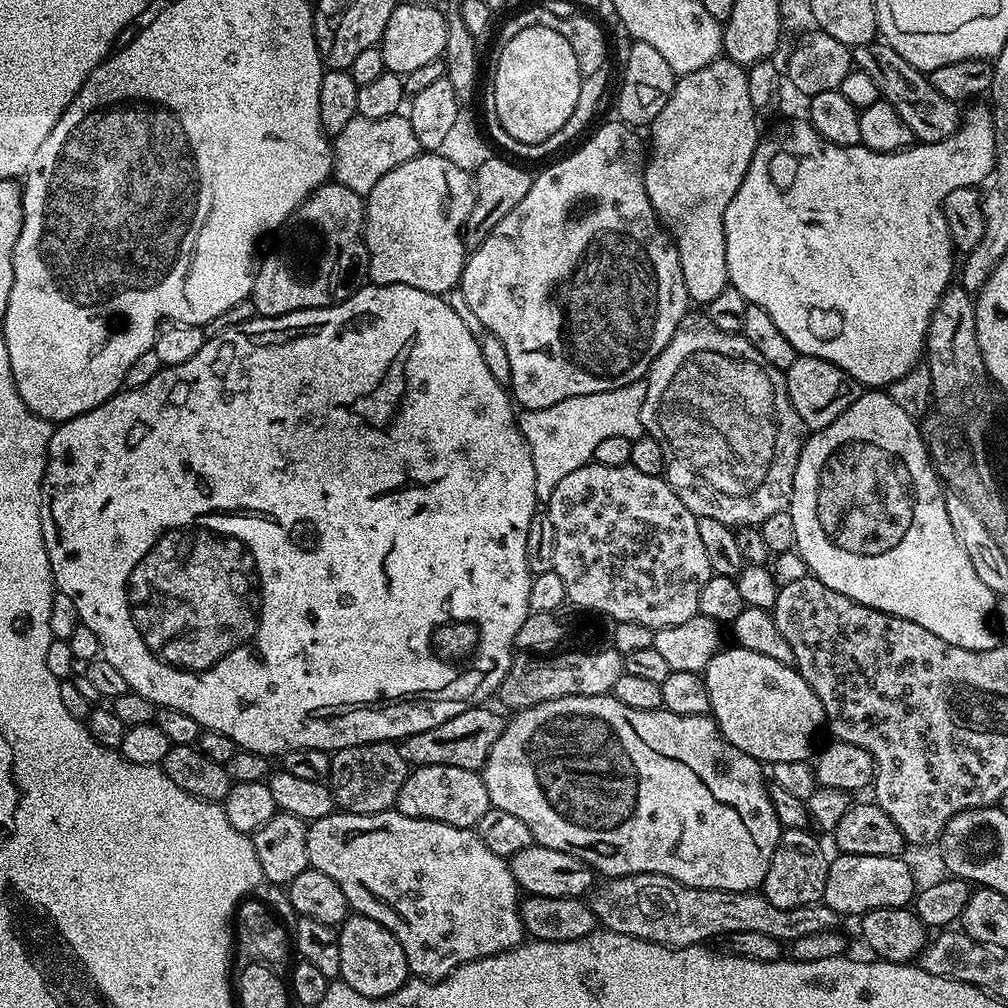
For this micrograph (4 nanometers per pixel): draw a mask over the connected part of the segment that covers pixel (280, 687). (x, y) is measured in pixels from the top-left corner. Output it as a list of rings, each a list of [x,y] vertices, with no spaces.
[[[372,284],[372,285],[371,285],[371,286],[360,286],[360,287],[357,287],[357,289],[356,289],[356,291],[355,291],[355,292],[353,292],[353,293],[352,293],[352,295],[350,295],[350,296],[347,296],[347,297],[346,297],[346,299],[344,299],[344,300],[340,300],[340,301],[339,301],[339,302],[337,302],[337,304],[331,304],[331,305],[330,305],[330,306],[326,306],[326,307],[325,307],[325,308],[303,308],[303,309],[302,309],[302,310],[298,310],[298,311],[297,311],[297,312],[291,312],[291,313],[290,313],[290,314],[286,314],[286,315],[285,315],[285,316],[261,316],[261,317],[259,317],[259,318],[257,318],[257,319],[254,319],[254,320],[247,320],[247,321],[246,321],[246,322],[242,322],[242,323],[241,323],[241,324],[239,324],[239,325],[238,325],[238,326],[230,326],[230,327],[229,327],[229,328],[227,328],[227,330],[225,330],[225,332],[223,332],[223,333],[222,333],[222,334],[218,334],[218,335],[217,335],[217,336],[210,336],[210,337],[207,337],[207,339],[205,339],[205,341],[204,341],[204,345],[203,345],[203,346],[202,346],[202,350],[198,350],[198,354],[194,354],[194,358],[190,358],[190,359],[189,359],[189,360],[188,360],[188,361],[187,361],[187,362],[182,362],[182,363],[181,363],[181,364],[179,364],[179,365],[178,365],[178,366],[164,366],[164,367],[161,367],[161,369],[160,369],[160,372],[159,372],[159,373],[158,373],[158,374],[154,374],[154,378],[150,378],[150,382],[146,382],[146,386],[138,386],[138,387],[137,387],[137,388],[129,388],[129,389],[127,389],[127,390],[121,390],[121,391],[119,391],[119,392],[117,392],[117,393],[116,393],[116,395],[115,395],[115,396],[111,396],[111,397],[110,397],[110,399],[108,399],[108,400],[107,400],[107,401],[106,401],[106,402],[102,402],[102,403],[101,403],[101,404],[99,404],[99,405],[98,405],[98,406],[94,406],[94,410],[90,410],[90,411],[89,411],[89,412],[87,412],[87,413],[86,413],[86,414],[78,414],[78,415],[77,415],[77,416],[75,416],[75,417],[74,417],[74,418],[70,418],[70,419],[69,419],[69,420],[66,420],[66,421],[63,421],[63,422],[60,422],[60,423],[57,423],[57,424],[56,424],[56,425],[55,425],[55,427],[53,427],[53,430],[52,430],[52,437],[51,437],[51,438],[50,438],[50,442],[49,442],[49,443],[48,443],[48,460],[47,460],[47,462],[45,462],[45,463],[44,463],[44,480],[43,480],[43,481],[42,481],[42,483],[40,483],[40,489],[41,489],[41,490],[42,490],[42,538],[43,538],[43,539],[44,539],[44,541],[45,541],[45,542],[46,542],[46,554],[47,554],[47,555],[48,555],[48,557],[49,557],[49,558],[50,558],[50,566],[51,566],[51,567],[52,567],[52,583],[53,583],[53,585],[54,585],[54,588],[55,588],[55,591],[57,591],[57,592],[61,592],[61,593],[62,593],[62,594],[67,594],[67,596],[68,596],[68,597],[69,597],[69,598],[70,598],[70,599],[71,599],[71,600],[73,600],[73,601],[74,601],[74,607],[75,607],[75,608],[76,608],[76,609],[77,609],[77,610],[78,610],[78,614],[79,614],[79,615],[80,615],[80,622],[81,622],[81,623],[82,623],[82,624],[85,624],[85,625],[86,625],[86,626],[90,626],[90,630],[94,630],[94,634],[98,634],[98,642],[99,642],[99,643],[100,643],[100,650],[101,650],[101,653],[102,653],[102,656],[103,656],[103,659],[105,659],[105,660],[108,660],[108,661],[109,661],[109,662],[110,662],[110,666],[115,666],[115,667],[116,667],[116,669],[118,669],[118,671],[120,671],[120,672],[121,672],[121,673],[122,673],[122,678],[126,678],[126,682],[127,682],[127,683],[128,683],[128,687],[129,687],[129,689],[131,689],[131,691],[133,691],[133,692],[137,692],[137,693],[138,693],[138,694],[142,694],[142,698],[150,698],[150,702],[154,702],[154,703],[155,703],[155,704],[156,704],[156,705],[158,705],[158,706],[159,706],[159,707],[161,707],[161,708],[173,708],[173,709],[174,709],[174,710],[182,710],[182,714],[190,714],[190,718],[194,718],[194,722],[198,722],[198,723],[199,723],[199,724],[200,724],[200,726],[201,726],[201,729],[204,729],[204,730],[207,730],[207,731],[209,731],[209,732],[217,732],[217,733],[218,733],[218,734],[226,734],[226,738],[234,738],[234,742],[235,742],[235,743],[236,743],[236,746],[237,746],[237,749],[240,749],[240,750],[243,750],[243,751],[246,751],[246,752],[257,752],[257,753],[258,753],[258,754],[262,754],[262,755],[263,755],[263,756],[266,756],[266,757],[269,757],[269,758],[275,758],[275,756],[276,756],[276,755],[277,755],[277,756],[276,756],[276,757],[279,757],[279,756],[280,756],[280,755],[281,755],[281,754],[283,754],[283,753],[285,753],[285,752],[287,752],[287,751],[288,751],[288,749],[290,749],[290,748],[327,748],[327,749],[329,749],[329,750],[335,750],[335,749],[337,749],[337,748],[349,748],[349,747],[350,747],[350,746],[358,746],[358,745],[359,745],[359,744],[373,744],[373,743],[374,743],[374,742],[378,742],[378,741],[379,741],[379,740],[390,740],[390,741],[393,741],[393,742],[400,742],[400,741],[403,741],[403,739],[404,739],[404,737],[406,737],[406,736],[413,736],[413,735],[414,735],[414,734],[418,734],[418,733],[419,733],[419,732],[421,732],[421,731],[422,731],[422,730],[430,730],[430,729],[431,729],[431,728],[433,728],[433,727],[434,727],[434,726],[438,726],[438,725],[439,725],[439,724],[441,724],[441,723],[442,723],[442,722],[446,722],[446,718],[454,718],[454,714],[462,714],[462,713],[463,713],[463,712],[465,712],[465,711],[466,711],[466,710],[470,710],[470,709],[471,709],[471,708],[475,708],[475,707],[477,707],[477,706],[480,706],[480,705],[483,705],[483,704],[484,704],[484,703],[485,703],[485,701],[487,701],[487,700],[484,700],[484,699],[486,699],[486,698],[487,698],[487,696],[488,696],[488,695],[490,695],[490,694],[491,694],[491,692],[492,692],[492,695],[493,695],[493,693],[495,693],[495,692],[496,692],[496,691],[497,691],[497,689],[499,689],[499,687],[500,687],[500,684],[501,684],[501,683],[502,683],[502,682],[503,682],[503,680],[504,680],[504,679],[505,679],[505,678],[506,678],[506,674],[507,674],[507,673],[508,673],[508,671],[509,671],[509,670],[510,670],[510,666],[511,666],[511,665],[512,665],[512,658],[513,658],[513,655],[514,655],[514,645],[515,645],[515,642],[516,642],[516,635],[517,635],[517,634],[518,634],[518,630],[522,630],[522,622],[526,622],[526,618],[527,618],[527,617],[528,617],[528,613],[529,613],[529,610],[528,610],[528,607],[529,607],[529,606],[530,606],[530,586],[531,586],[531,585],[532,585],[532,577],[533,577],[533,573],[531,573],[531,572],[529,572],[529,571],[528,571],[528,563],[527,563],[527,562],[526,562],[526,534],[530,534],[530,522],[531,522],[531,521],[532,521],[532,517],[533,517],[533,516],[535,516],[535,515],[537,515],[537,512],[538,512],[538,508],[536,508],[536,507],[538,507],[538,501],[537,501],[537,498],[536,498],[536,491],[535,491],[535,490],[534,490],[534,482],[535,482],[535,481],[536,481],[536,479],[535,479],[535,478],[534,478],[534,458],[533,458],[533,457],[532,457],[532,455],[531,455],[531,454],[530,454],[530,446],[526,446],[526,442],[525,442],[525,441],[524,441],[524,439],[523,439],[523,438],[522,438],[522,434],[521,434],[521,433],[520,433],[520,430],[519,430],[519,427],[518,427],[518,416],[517,416],[517,413],[516,413],[516,412],[515,412],[515,411],[514,411],[514,412],[513,412],[513,413],[512,413],[512,408],[513,408],[513,409],[514,409],[514,404],[513,404],[513,401],[512,401],[512,400],[511,400],[511,399],[510,399],[510,392],[509,392],[509,389],[508,389],[508,388],[507,388],[507,387],[505,387],[505,385],[502,385],[502,384],[499,384],[499,383],[498,383],[498,382],[494,382],[494,377],[493,377],[493,376],[492,376],[492,375],[490,375],[490,369],[489,369],[489,368],[488,368],[488,367],[487,367],[487,366],[486,366],[486,362],[485,362],[485,360],[484,360],[484,359],[482,359],[482,350],[481,350],[481,349],[480,349],[480,341],[479,341],[479,339],[478,339],[478,336],[477,336],[477,333],[475,333],[475,332],[471,332],[471,331],[470,331],[470,330],[466,330],[466,322],[462,322],[462,318],[458,318],[458,314],[457,314],[457,313],[456,313],[456,312],[455,312],[455,310],[453,310],[453,308],[452,308],[452,307],[450,307],[450,305],[448,305],[448,301],[447,301],[447,299],[445,299],[445,297],[444,297],[444,296],[435,296],[435,295],[434,295],[434,294],[430,294],[430,293],[429,293],[429,292],[427,292],[427,291],[426,291],[426,290],[418,290],[418,289],[417,289],[417,288],[415,288],[415,287],[414,287],[414,286],[402,286],[402,285],[401,285],[401,284]]]

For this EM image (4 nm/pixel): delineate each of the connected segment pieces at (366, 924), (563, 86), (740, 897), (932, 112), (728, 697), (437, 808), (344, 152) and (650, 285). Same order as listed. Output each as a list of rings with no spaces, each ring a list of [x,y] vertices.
[[[355,914],[349,915],[343,924],[339,925],[340,933],[340,975],[339,979],[343,983],[350,985],[358,994],[366,998],[382,998],[394,994],[410,978],[406,954],[386,930],[374,918],[366,918]]]
[[[530,26],[526,30],[518,30],[510,42],[499,49],[500,57],[496,60],[496,73],[492,76],[492,104],[494,114],[502,122],[506,134],[519,144],[540,144],[546,138],[558,134],[562,126],[574,114],[574,106],[578,106],[578,90],[581,75],[578,70],[578,58],[574,58],[574,50],[570,50],[570,42],[558,34],[558,30],[550,30],[546,26]]]
[[[653,872],[614,876],[605,879],[603,883],[590,896],[597,925],[609,932],[664,944],[668,948],[703,945],[734,930],[755,930],[757,934],[770,934],[770,938],[791,942],[803,938],[805,934],[819,934],[822,930],[836,928],[838,924],[836,912],[823,902],[797,908],[779,908],[756,890],[727,892],[691,888]]]
[[[873,42],[860,44],[852,49],[852,63],[857,69],[861,68],[872,79],[872,84],[877,88],[879,95],[894,110],[898,110],[898,118],[910,126],[913,137],[921,144],[933,144],[950,138],[960,129],[962,123],[962,108],[957,101],[945,98],[938,94],[934,86],[930,86],[927,75],[920,69],[910,66],[906,58],[898,54],[889,44]]]
[[[739,646],[721,647],[719,652],[710,658],[710,662],[703,670],[704,685],[710,698],[710,715],[720,728],[720,733],[730,743],[738,746],[755,760],[771,766],[778,762],[798,762],[808,760],[813,755],[812,743],[816,740],[820,728],[825,727],[826,717],[824,707],[814,694],[814,690],[802,678],[791,664],[774,662],[774,658],[766,658],[766,654],[758,654],[754,650],[746,650]]]
[[[416,766],[409,771],[406,782],[402,782],[402,790],[398,790],[395,811],[410,818],[422,818],[459,828],[475,829],[482,814],[486,814],[486,810],[491,807],[490,794],[486,792],[486,782],[479,771],[462,770],[462,766]]]
[[[397,114],[386,118],[362,118],[357,115],[346,122],[346,130],[334,137],[332,159],[335,183],[367,197],[368,192],[374,190],[374,182],[378,182],[382,174],[390,174],[394,166],[410,162],[410,158],[421,155],[421,152],[418,138],[414,138],[414,126],[410,126],[407,115]]]
[[[623,122],[604,124],[577,152],[569,154],[565,160],[549,166],[545,172],[536,172],[532,178],[530,191],[477,248],[471,249],[465,259],[464,269],[460,275],[458,290],[462,298],[466,298],[470,310],[482,322],[484,332],[493,332],[506,346],[506,355],[510,358],[511,395],[515,403],[524,410],[542,410],[546,406],[554,406],[566,398],[574,398],[582,394],[598,394],[602,390],[618,390],[635,380],[647,377],[654,361],[662,354],[662,350],[674,337],[675,331],[684,316],[689,315],[690,299],[686,282],[682,282],[682,262],[678,258],[678,250],[663,224],[660,223],[654,206],[646,194],[644,185],[644,166],[646,148],[640,145],[633,129]]]

